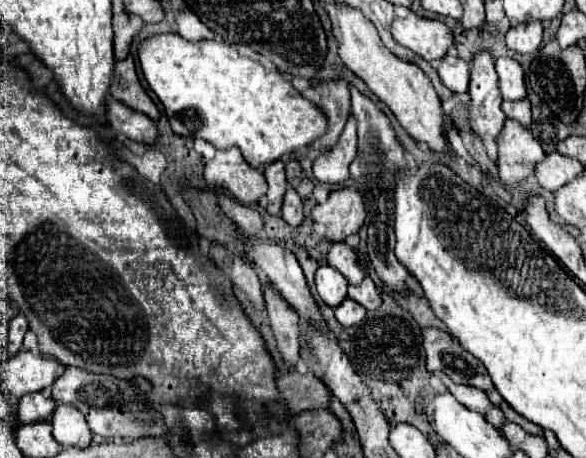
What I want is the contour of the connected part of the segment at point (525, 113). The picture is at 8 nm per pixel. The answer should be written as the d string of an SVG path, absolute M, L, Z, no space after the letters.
M521 98L521 100L515 100L515 102L503 100L501 110L505 112L507 118L519 120L525 128L529 128L529 124L531 124L531 104L529 104L527 98Z

